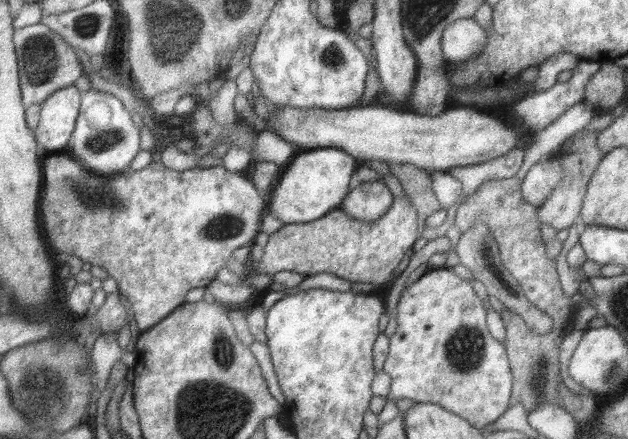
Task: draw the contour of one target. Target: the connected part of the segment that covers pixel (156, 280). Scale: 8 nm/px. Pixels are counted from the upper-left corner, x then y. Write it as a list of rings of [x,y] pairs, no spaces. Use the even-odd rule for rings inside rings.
[[[68,150],[60,153],[45,153],[43,159],[46,183],[44,193],[41,193],[41,222],[43,222],[43,229],[49,244],[51,244],[51,249],[61,258],[67,254],[77,255],[83,258],[85,262],[106,269],[109,277],[117,280],[118,291],[121,291],[132,303],[141,333],[161,324],[167,317],[170,317],[171,313],[185,304],[191,289],[197,289],[197,287],[207,288],[208,285],[211,285],[219,277],[219,271],[223,267],[228,267],[235,251],[239,251],[245,245],[255,243],[257,235],[262,232],[263,217],[268,211],[268,198],[259,192],[256,183],[239,173],[232,173],[223,163],[209,168],[197,166],[195,169],[181,172],[167,167],[165,162],[161,160],[160,162],[152,162],[142,170],[132,171],[130,169],[126,173],[107,176],[94,173],[93,169],[89,169],[83,161],[79,161]]]

